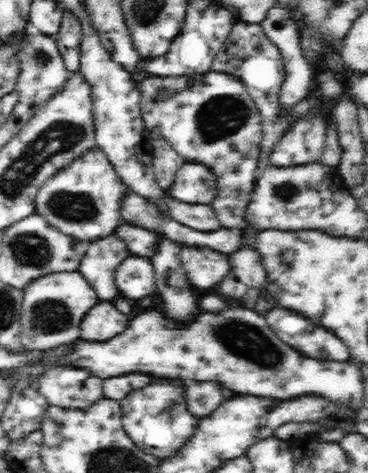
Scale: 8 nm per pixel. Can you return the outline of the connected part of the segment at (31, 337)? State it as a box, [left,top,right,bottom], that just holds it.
[20,272,99,351]

